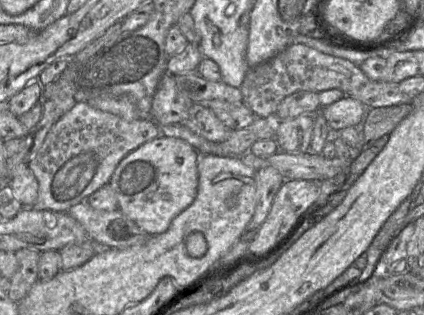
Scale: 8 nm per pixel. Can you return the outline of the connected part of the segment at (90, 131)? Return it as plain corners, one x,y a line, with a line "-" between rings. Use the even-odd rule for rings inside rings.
77,103
52,126
35,155
28,162
38,181
35,209
67,212
109,183
121,160
141,145
160,136
151,118
126,120
118,115

